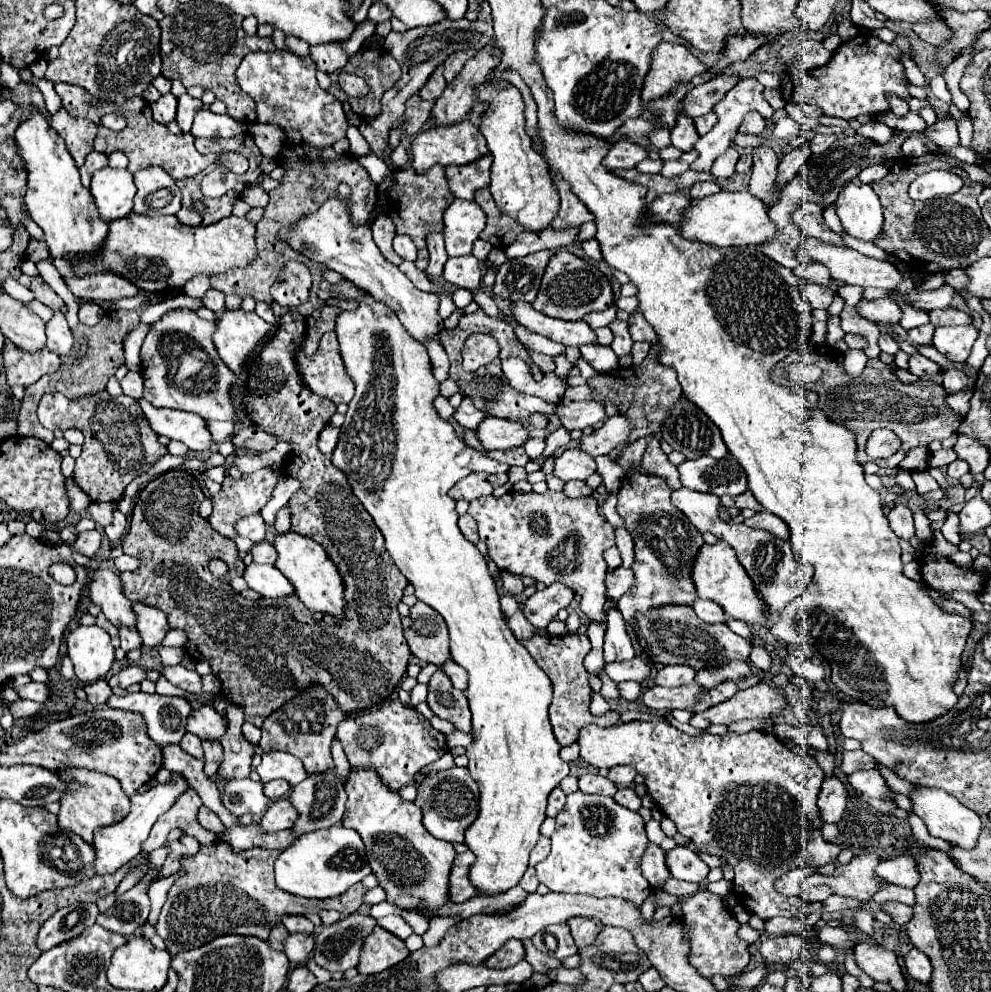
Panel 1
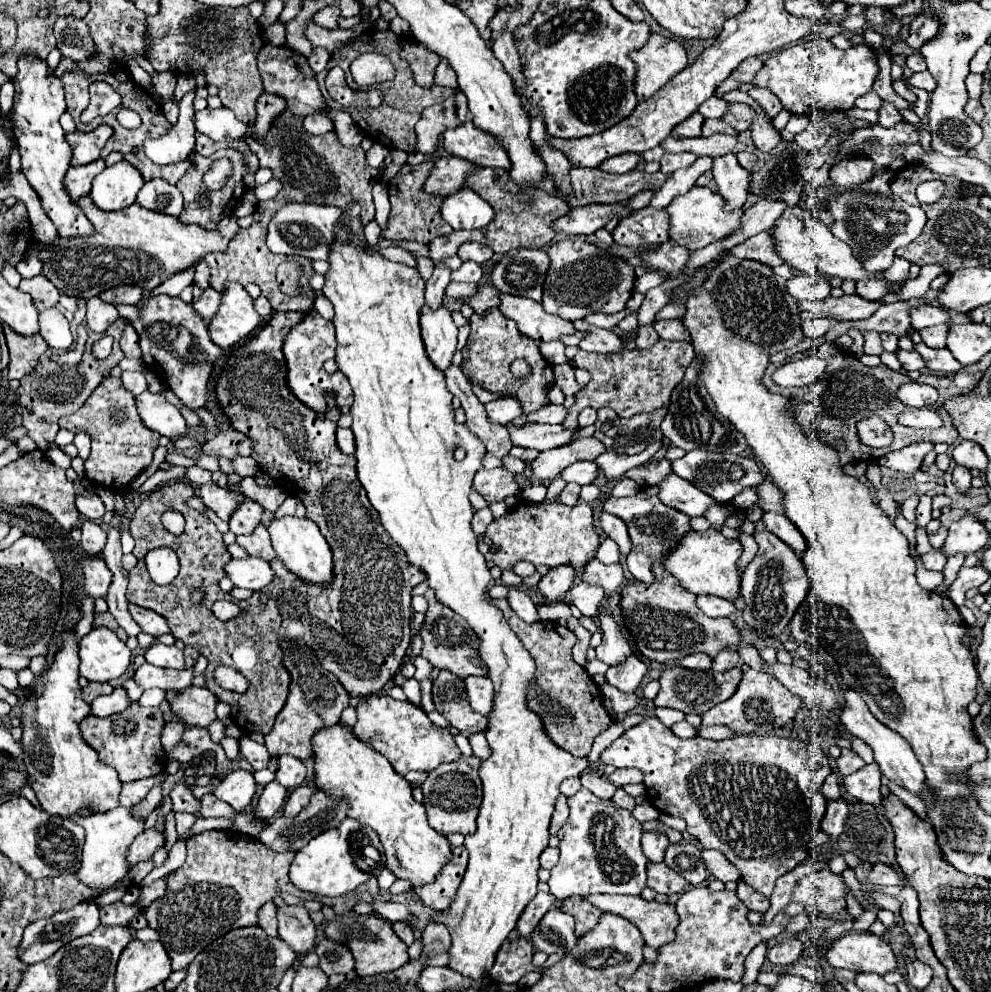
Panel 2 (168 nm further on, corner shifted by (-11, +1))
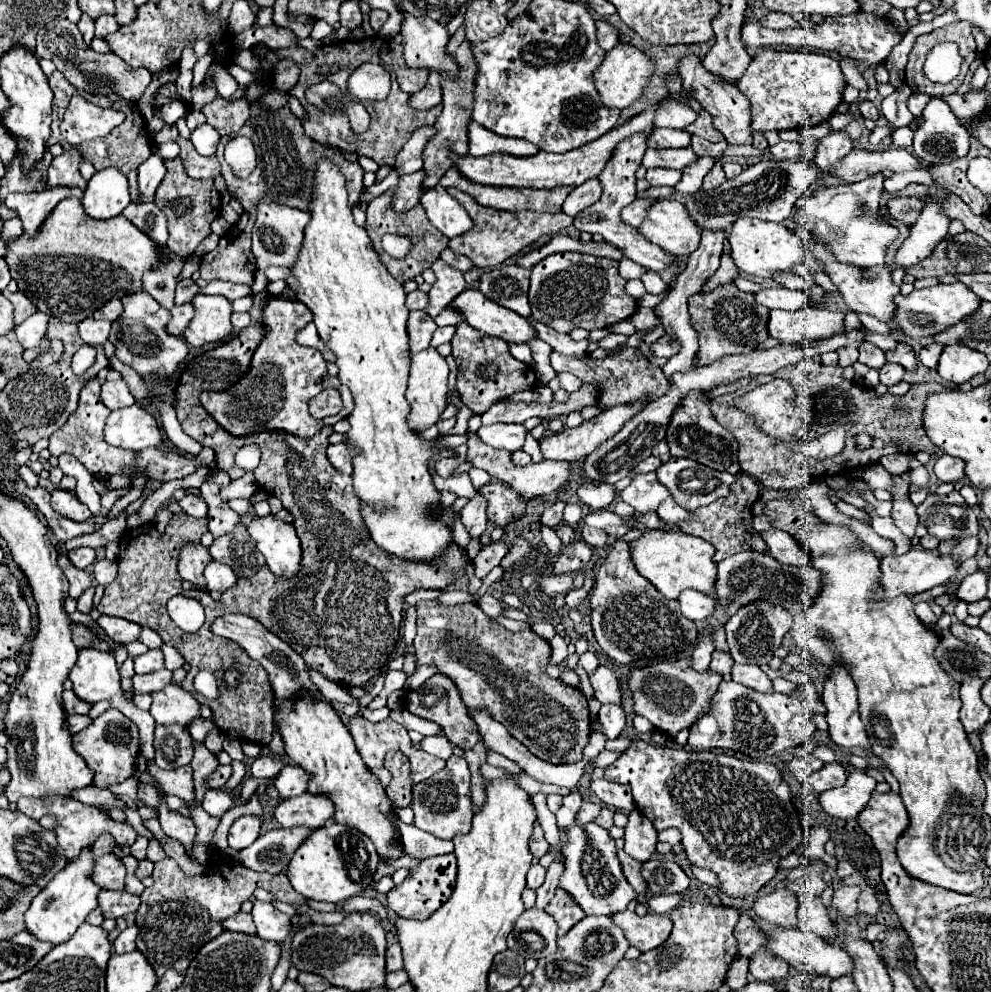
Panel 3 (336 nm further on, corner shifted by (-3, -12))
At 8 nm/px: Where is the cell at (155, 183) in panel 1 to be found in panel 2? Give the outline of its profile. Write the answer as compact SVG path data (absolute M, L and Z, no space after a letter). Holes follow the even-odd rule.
M152 179L144 183L144 187L138 193L136 203L150 211L158 211L166 215L180 215L182 193L174 185L166 183L164 179Z

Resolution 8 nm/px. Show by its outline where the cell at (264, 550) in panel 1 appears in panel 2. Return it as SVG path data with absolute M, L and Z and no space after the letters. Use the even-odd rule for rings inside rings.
M256 525L254 533L250 533L250 535L238 535L236 543L242 545L248 555L256 555L264 561L272 561L276 557L272 543L270 543L270 535L264 525Z

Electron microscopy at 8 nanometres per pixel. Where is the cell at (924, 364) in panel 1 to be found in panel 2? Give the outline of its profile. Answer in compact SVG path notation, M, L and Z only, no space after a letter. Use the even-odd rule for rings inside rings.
M898 349L896 357L898 357L898 361L900 361L904 371L926 371L926 363L916 351L902 351L902 349Z

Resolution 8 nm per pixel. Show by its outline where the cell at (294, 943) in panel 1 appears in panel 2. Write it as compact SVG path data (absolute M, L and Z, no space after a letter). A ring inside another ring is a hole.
M278 905L278 937L296 953L308 953L314 947L316 927L304 905Z

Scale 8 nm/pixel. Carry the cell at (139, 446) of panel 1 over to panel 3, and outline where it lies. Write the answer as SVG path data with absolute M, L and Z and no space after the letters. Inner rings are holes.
M94 378L82 388L76 412L68 418L68 422L58 432L54 432L50 436L50 448L48 448L50 454L60 456L62 452L70 452L88 468L88 472L92 476L102 478L102 480L106 480L110 476L124 476L126 468L134 468L132 462L136 460L138 452L110 446L104 440L104 426L106 426L108 416L110 416L110 408L102 402L102 398L100 398L100 382Z

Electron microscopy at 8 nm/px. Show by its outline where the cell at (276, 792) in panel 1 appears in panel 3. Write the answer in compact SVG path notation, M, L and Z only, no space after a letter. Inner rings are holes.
M240 816L228 832L228 846L234 850L248 848L260 836L262 822L264 818L260 816Z

